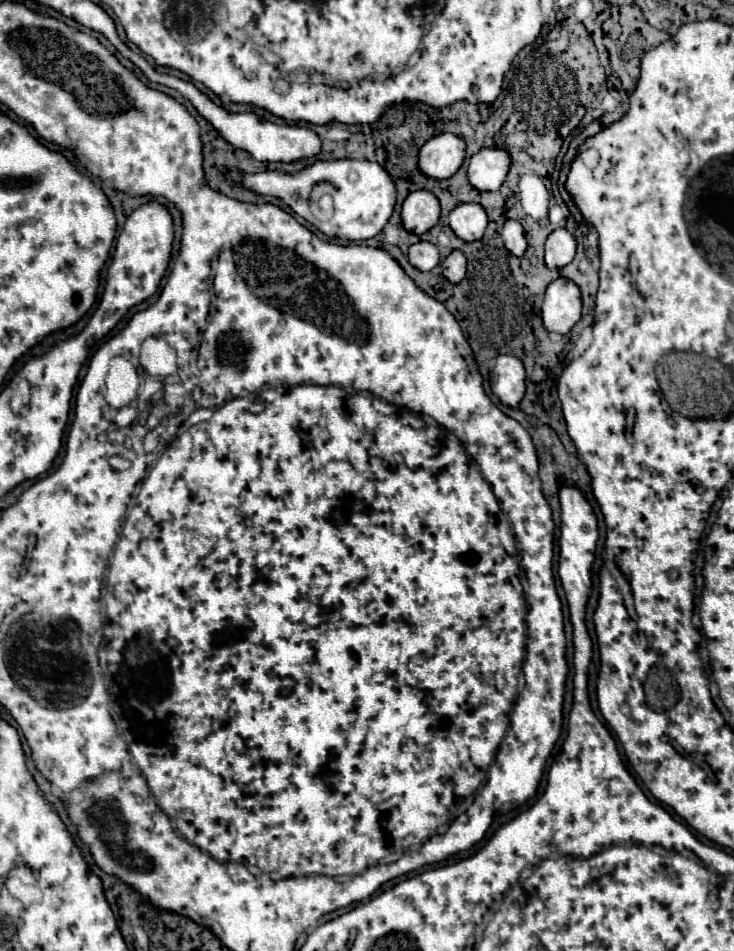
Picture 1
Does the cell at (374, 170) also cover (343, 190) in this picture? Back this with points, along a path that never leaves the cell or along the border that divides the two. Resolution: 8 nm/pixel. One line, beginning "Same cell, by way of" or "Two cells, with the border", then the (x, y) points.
Same cell, by way of (349, 191)

